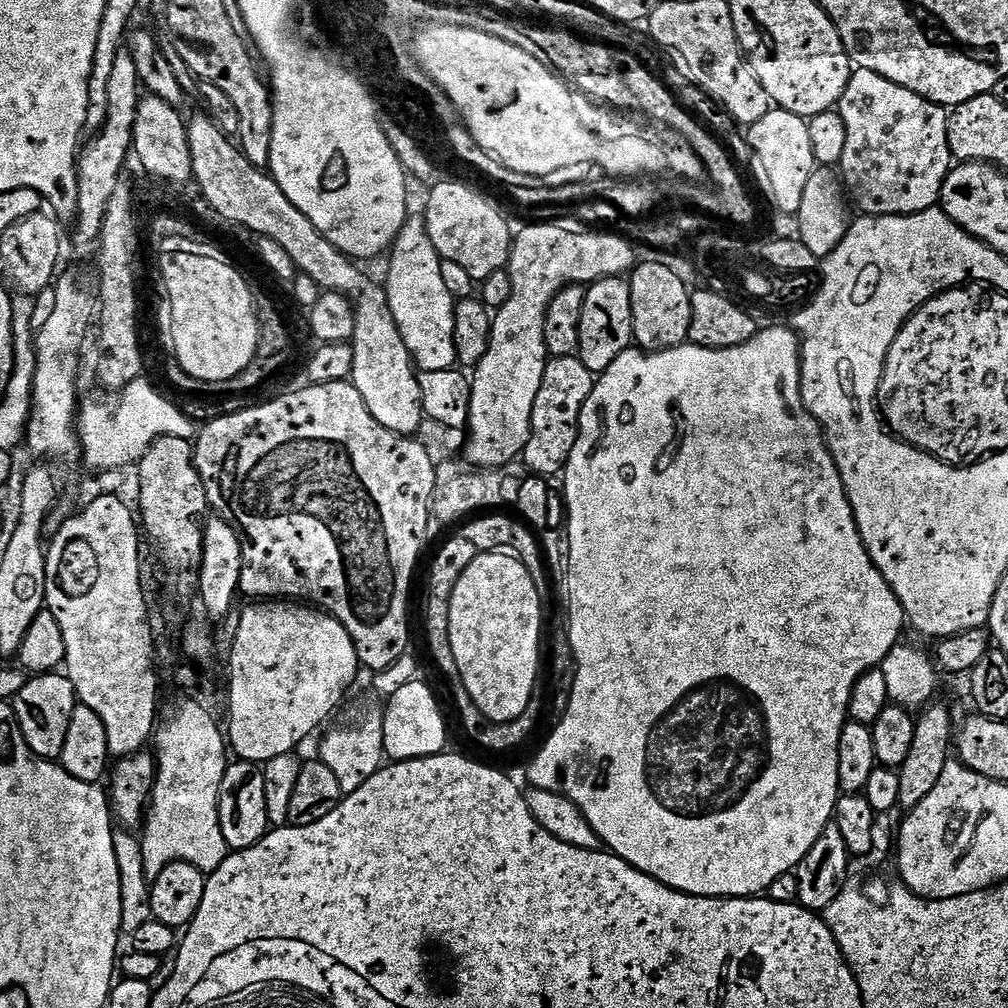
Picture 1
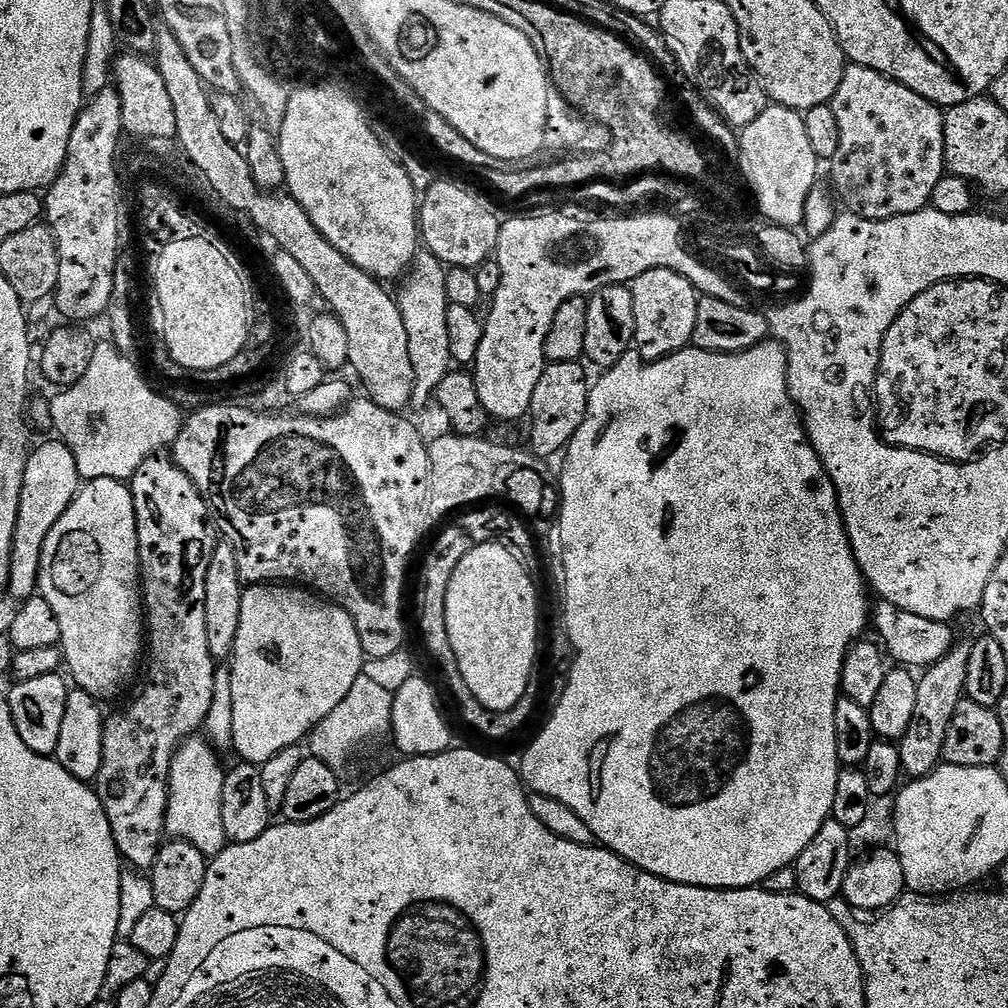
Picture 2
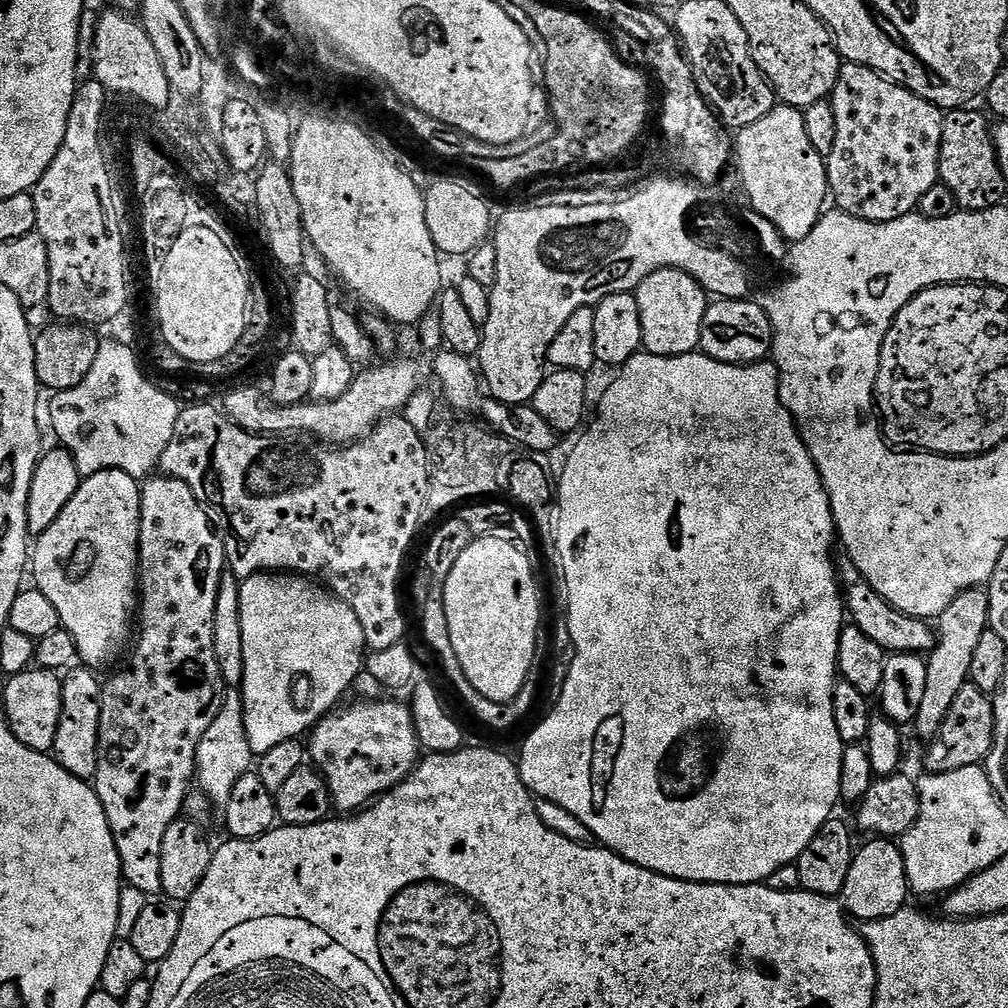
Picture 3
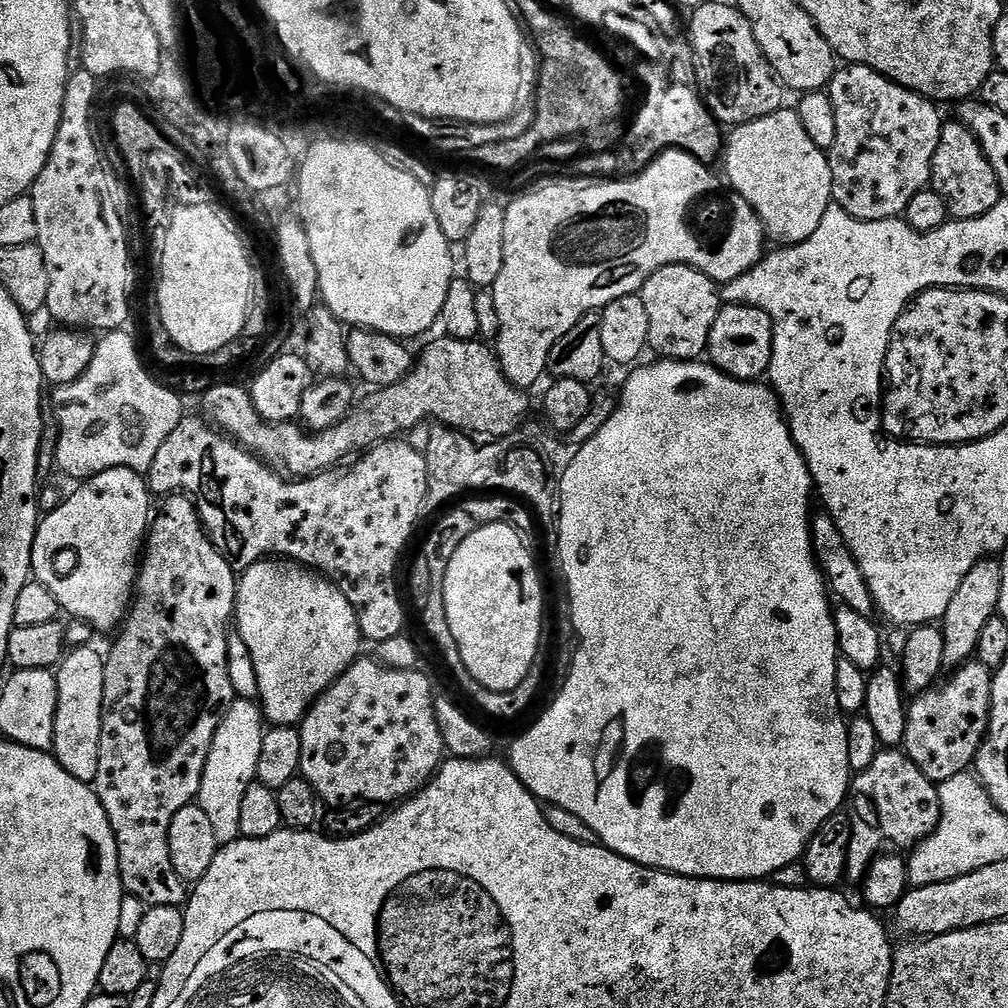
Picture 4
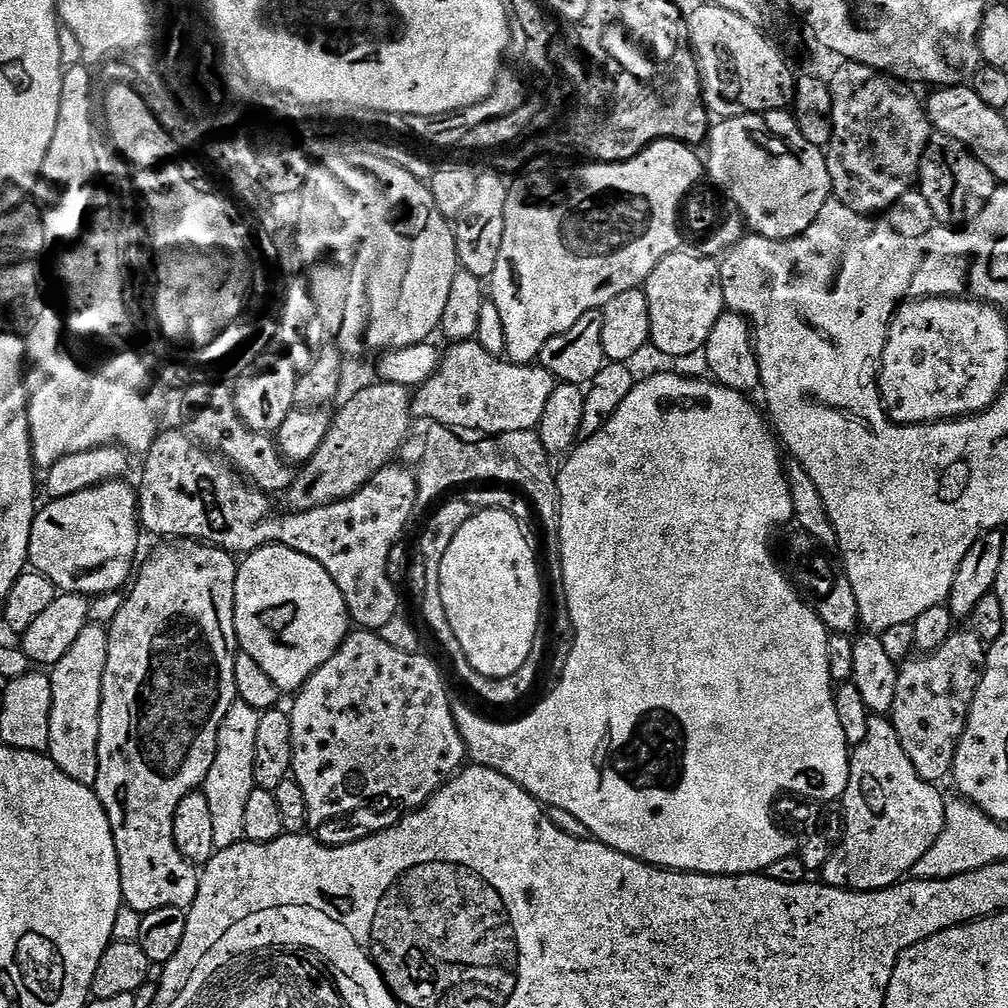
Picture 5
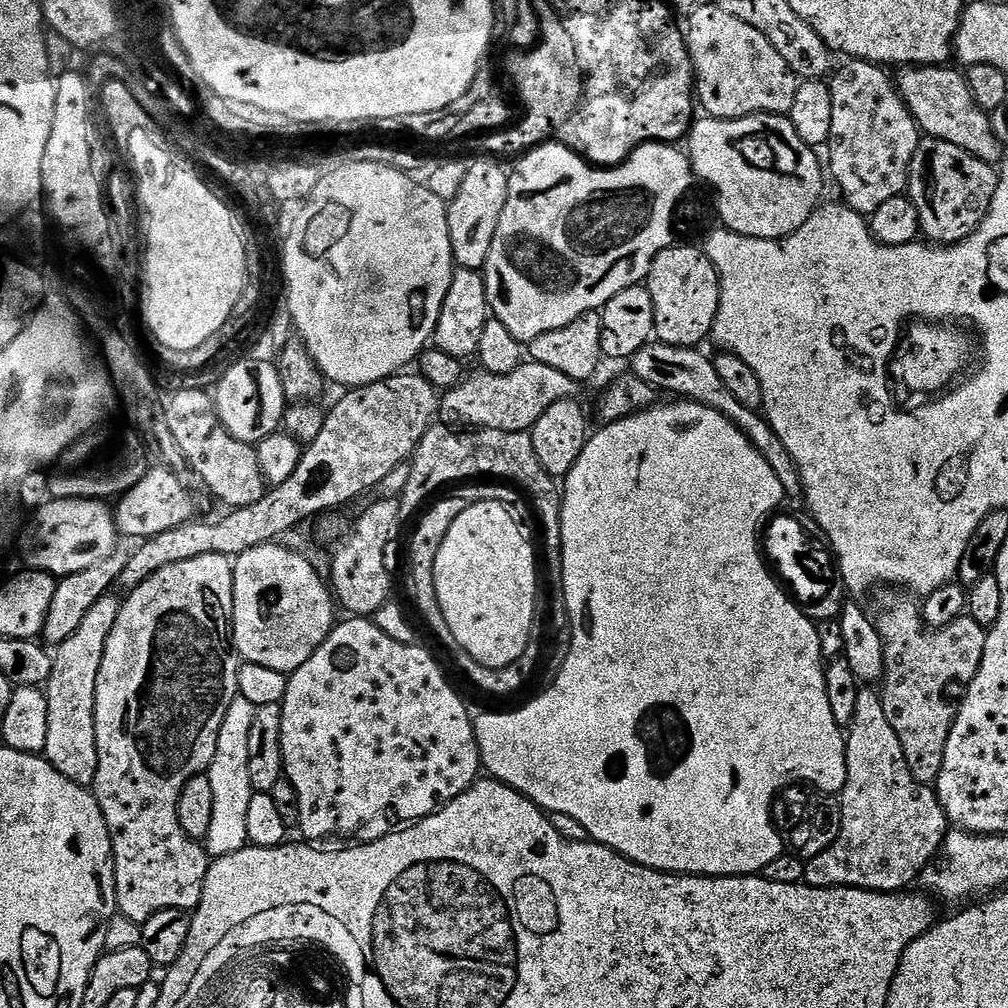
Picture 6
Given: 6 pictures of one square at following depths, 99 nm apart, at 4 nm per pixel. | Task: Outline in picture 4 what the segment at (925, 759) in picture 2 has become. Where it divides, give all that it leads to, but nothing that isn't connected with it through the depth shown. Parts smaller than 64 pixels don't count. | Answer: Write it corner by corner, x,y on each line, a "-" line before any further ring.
999,559
979,560
966,574
966,578
962,578
958,590
954,590
954,598
950,598
950,606
946,606
946,614
942,621
945,665
959,666
975,657
983,627
991,616
997,615
1000,611
1001,594
1002,570

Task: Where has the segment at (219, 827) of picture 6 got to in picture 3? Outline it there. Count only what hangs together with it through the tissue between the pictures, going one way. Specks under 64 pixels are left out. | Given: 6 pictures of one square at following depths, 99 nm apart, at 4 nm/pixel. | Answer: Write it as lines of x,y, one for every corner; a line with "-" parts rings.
239,689
225,691
222,710
218,712
217,718
214,718
214,722
203,735
203,740
199,742
196,766
196,780
198,786
201,786
201,793
211,805
218,805
218,808
228,804
238,779
253,769
254,753
246,734
243,693

